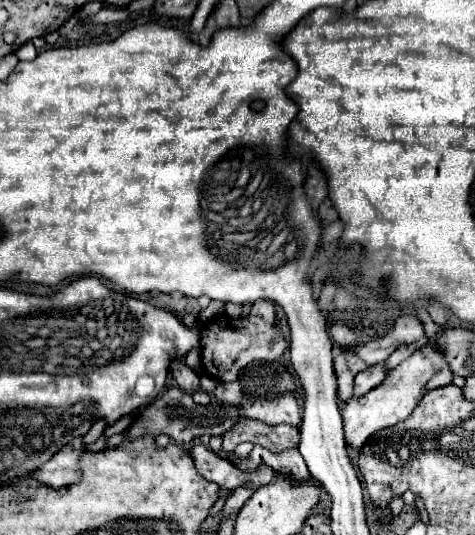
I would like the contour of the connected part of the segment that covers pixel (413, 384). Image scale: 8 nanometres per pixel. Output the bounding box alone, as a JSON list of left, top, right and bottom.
[342,340,454,448]

